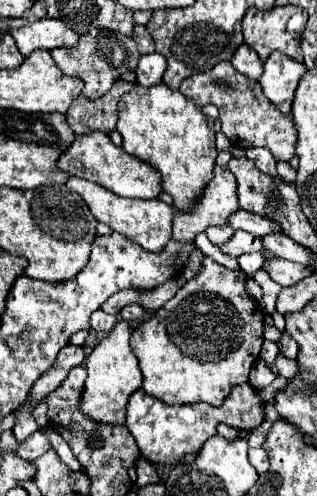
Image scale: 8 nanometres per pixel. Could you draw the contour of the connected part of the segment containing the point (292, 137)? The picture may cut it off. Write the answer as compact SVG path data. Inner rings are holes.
M219 62L213 70L203 72L203 74L195 74L195 78L187 78L187 82L183 82L179 92L185 98L189 98L191 102L195 102L197 106L201 106L201 104L215 104L217 108L221 108L221 116L219 116L221 130L235 146L239 146L239 138L241 138L241 144L245 148L251 148L251 146L267 148L277 162L289 162L295 156L297 130L295 130L291 114L281 114L265 98L265 94L261 92L259 82L239 74L231 66L231 62ZM217 78L227 80L229 86L227 88L219 88L215 84Z

